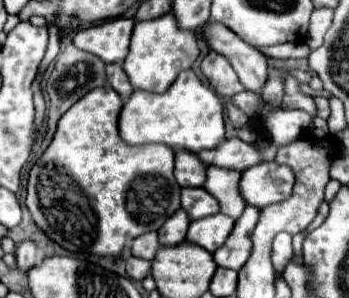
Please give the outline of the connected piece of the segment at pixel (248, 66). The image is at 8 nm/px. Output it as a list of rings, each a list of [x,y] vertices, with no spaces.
[[[206,23],[204,37],[212,49],[218,49],[218,53],[230,61],[246,91],[262,91],[268,79],[266,57],[262,57],[254,47],[250,47],[222,23]]]

